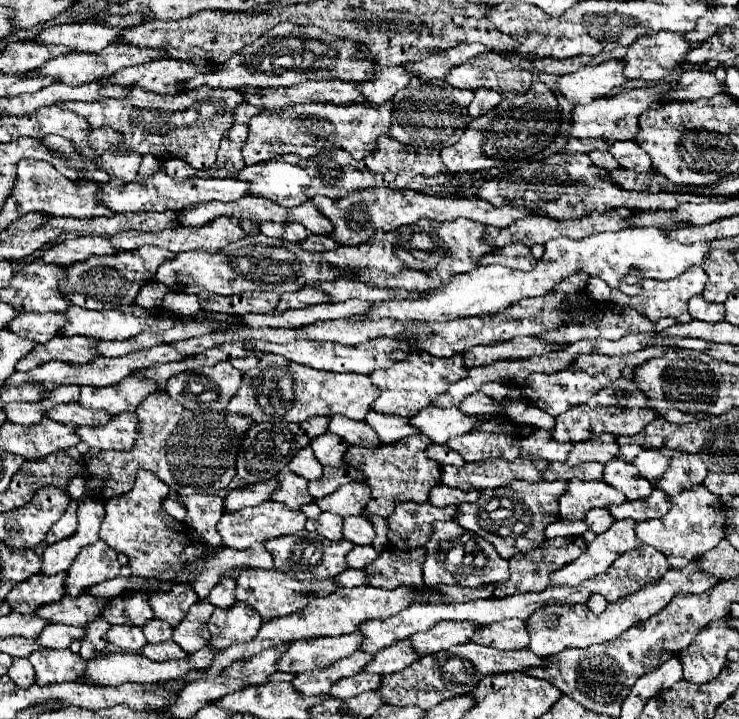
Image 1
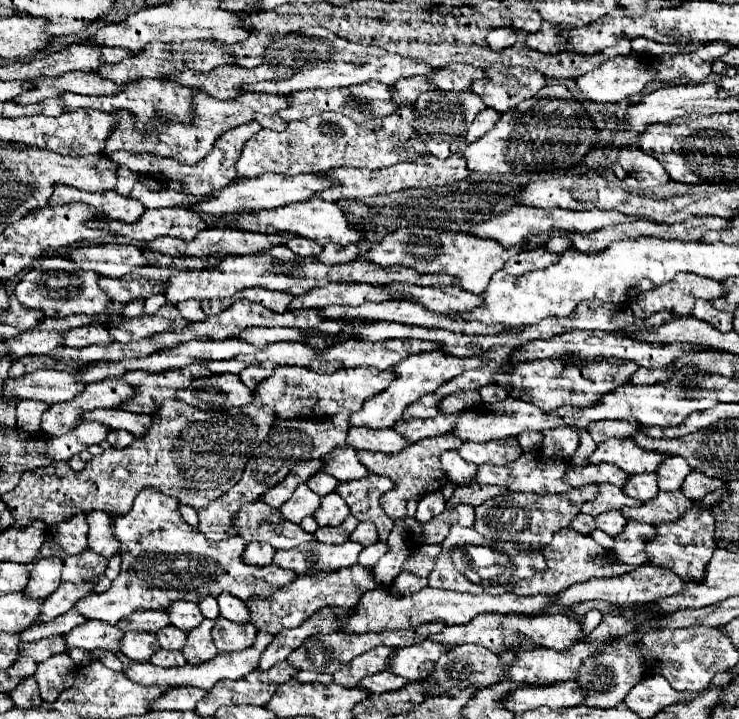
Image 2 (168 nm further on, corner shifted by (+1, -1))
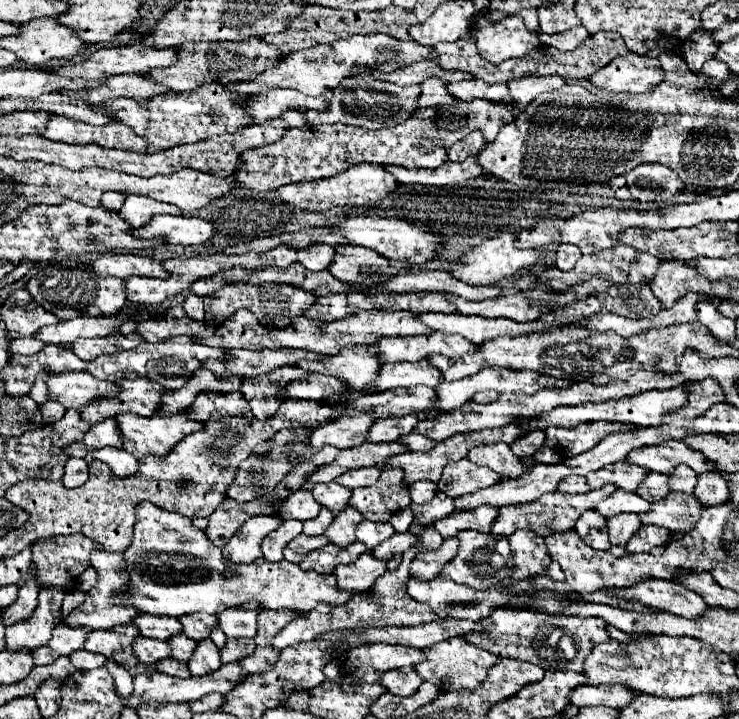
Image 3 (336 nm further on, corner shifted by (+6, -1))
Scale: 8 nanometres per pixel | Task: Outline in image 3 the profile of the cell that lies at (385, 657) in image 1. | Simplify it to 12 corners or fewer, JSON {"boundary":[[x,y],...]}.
{"boundary":[[463,637],[425,649],[415,671],[445,691],[477,689],[497,655]]}

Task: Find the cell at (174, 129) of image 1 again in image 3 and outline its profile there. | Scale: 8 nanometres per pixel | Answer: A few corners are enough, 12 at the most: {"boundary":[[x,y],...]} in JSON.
{"boundary":[[273,91],[241,105],[253,123],[285,111],[325,111],[325,97]]}

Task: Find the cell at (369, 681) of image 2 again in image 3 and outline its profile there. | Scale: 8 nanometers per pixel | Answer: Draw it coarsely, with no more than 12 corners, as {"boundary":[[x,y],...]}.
{"boundary":[[413,667],[381,677],[389,693],[413,695],[423,679]]}

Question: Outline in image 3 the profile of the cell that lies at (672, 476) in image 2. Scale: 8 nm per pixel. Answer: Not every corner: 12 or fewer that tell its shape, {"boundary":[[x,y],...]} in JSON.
{"boundary":[[679,465],[669,475],[671,491],[693,493],[697,473]]}

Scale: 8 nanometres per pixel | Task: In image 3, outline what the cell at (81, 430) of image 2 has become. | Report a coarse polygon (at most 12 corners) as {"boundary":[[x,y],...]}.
{"boundary":[[115,421],[95,423],[81,441],[67,447],[71,457],[87,457],[99,447],[123,447]]}

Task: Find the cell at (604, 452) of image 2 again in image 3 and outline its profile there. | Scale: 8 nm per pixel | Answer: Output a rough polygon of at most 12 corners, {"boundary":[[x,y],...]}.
{"boundary":[[683,441],[635,449],[627,461],[665,475],[679,463],[717,471]]}

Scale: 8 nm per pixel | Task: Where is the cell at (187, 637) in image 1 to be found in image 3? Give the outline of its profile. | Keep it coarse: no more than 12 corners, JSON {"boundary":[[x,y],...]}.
{"boundary":[[211,639],[197,643],[187,665],[191,675],[215,673],[219,649]]}

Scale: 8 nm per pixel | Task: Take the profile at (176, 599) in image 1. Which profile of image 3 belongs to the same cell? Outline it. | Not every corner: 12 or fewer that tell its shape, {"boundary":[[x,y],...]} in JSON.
{"boundary":[[209,613],[179,617],[189,639],[209,639],[219,627]]}

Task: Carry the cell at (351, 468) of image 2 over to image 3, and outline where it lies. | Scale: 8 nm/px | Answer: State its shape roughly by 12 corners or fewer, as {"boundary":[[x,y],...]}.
{"boundary":[[381,467],[353,469],[335,481],[349,489],[377,483]]}

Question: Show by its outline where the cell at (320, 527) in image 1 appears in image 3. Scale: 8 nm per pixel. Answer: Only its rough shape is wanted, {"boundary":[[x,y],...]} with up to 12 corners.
{"boundary":[[345,507],[325,535],[335,545],[351,545],[363,515]]}

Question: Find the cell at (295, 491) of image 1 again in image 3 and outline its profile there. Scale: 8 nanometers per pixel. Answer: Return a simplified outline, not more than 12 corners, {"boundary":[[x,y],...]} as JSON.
{"boundary":[[295,491],[279,509],[281,519],[307,521],[319,515],[311,491]]}

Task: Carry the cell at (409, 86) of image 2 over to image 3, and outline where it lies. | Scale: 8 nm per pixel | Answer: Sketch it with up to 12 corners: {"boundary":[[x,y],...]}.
{"boundary":[[443,79],[421,83],[419,107],[453,103]]}

